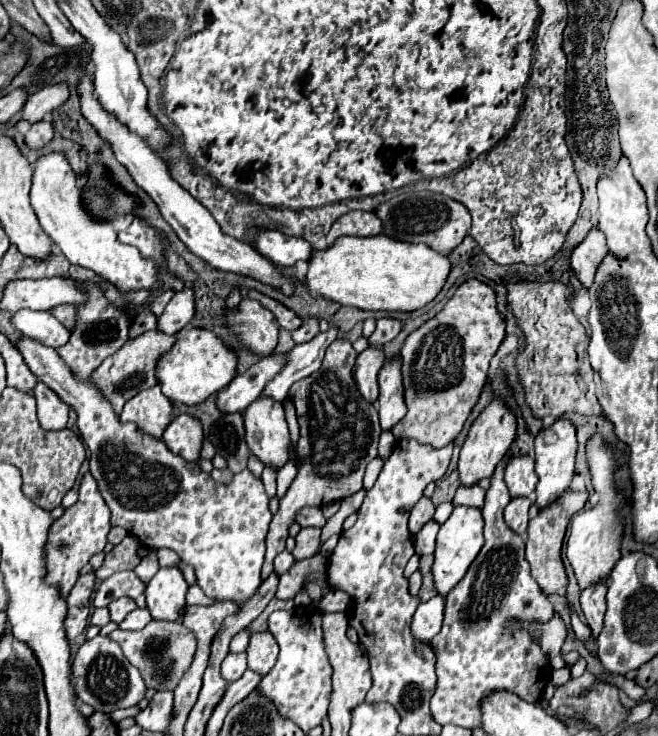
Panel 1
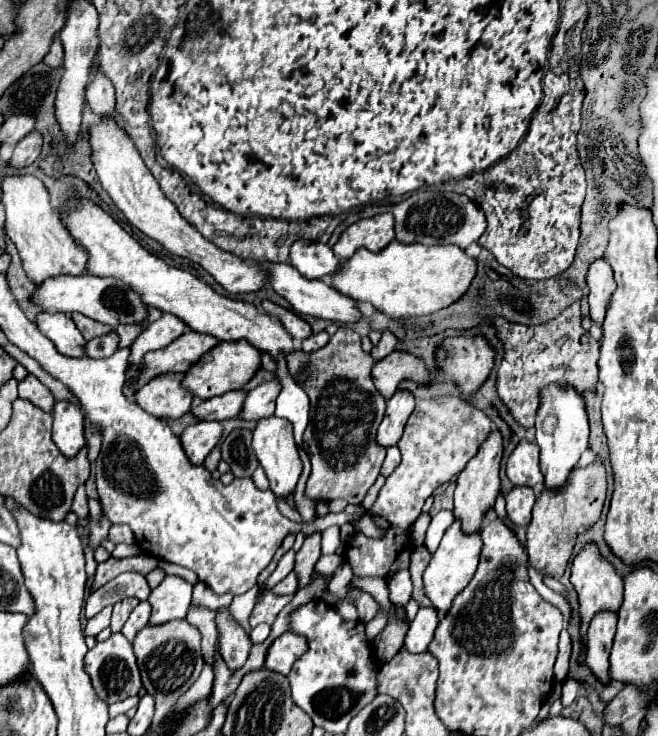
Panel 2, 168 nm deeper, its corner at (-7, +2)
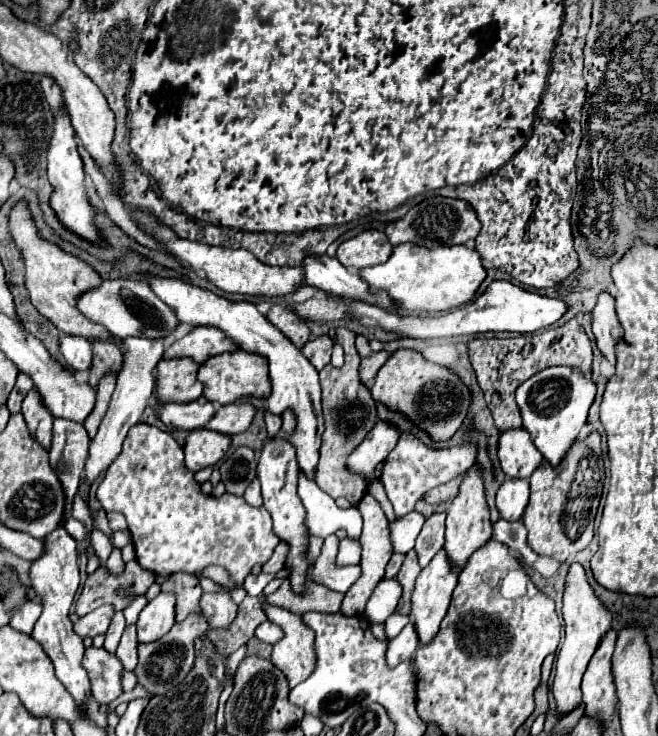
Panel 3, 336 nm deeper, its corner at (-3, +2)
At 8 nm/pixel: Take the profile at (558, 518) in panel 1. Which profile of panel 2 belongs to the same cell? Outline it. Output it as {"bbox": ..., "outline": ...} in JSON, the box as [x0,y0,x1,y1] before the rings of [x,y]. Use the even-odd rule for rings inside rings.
{"bbox":[525,460,607,578],"outline":[[[593,460],[585,468],[573,468],[563,488],[557,490],[545,488],[537,496],[537,502],[533,506],[533,518],[527,526],[525,550],[529,556],[529,564],[537,568],[541,574],[559,578],[565,572],[567,562],[573,554],[579,530],[599,520],[605,502],[605,492],[607,492],[607,482],[605,482],[605,468],[601,460]]]}

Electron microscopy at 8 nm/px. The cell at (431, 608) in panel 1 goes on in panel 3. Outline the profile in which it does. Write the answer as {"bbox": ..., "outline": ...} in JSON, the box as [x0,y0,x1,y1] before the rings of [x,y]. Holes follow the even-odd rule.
{"bbox":[387,622,419,668],"outline":[[[409,622],[393,640],[389,640],[387,646],[387,664],[393,668],[397,664],[401,664],[403,660],[413,658],[415,650],[417,650],[419,638],[417,638],[417,630],[413,626],[413,622]]]}

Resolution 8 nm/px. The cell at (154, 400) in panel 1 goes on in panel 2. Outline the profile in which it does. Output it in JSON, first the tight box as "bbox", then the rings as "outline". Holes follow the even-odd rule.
{"bbox":[135,372,193,418],"outline":[[[165,372],[141,386],[135,394],[135,402],[157,418],[179,418],[189,412],[193,394],[181,386],[183,372]]]}

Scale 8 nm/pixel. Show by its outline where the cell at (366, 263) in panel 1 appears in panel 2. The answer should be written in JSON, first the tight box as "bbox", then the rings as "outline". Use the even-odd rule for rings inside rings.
{"bbox":[331,240,477,318],"outline":[[[393,240],[383,252],[373,254],[365,248],[355,252],[343,268],[331,276],[331,284],[345,296],[357,300],[357,302],[369,302],[379,312],[387,314],[389,318],[415,318],[415,316],[427,316],[437,310],[443,310],[451,304],[455,304],[471,286],[473,278],[477,274],[477,260],[467,256],[465,250],[457,246],[425,246],[425,244],[401,244]]]}

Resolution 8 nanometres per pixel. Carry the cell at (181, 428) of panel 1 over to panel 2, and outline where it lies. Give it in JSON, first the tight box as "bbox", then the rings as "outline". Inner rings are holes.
{"bbox":[181,422,223,466],"outline":[[[197,422],[193,426],[187,426],[181,434],[181,444],[189,460],[199,466],[207,458],[207,454],[219,444],[219,438],[223,434],[221,422]]]}

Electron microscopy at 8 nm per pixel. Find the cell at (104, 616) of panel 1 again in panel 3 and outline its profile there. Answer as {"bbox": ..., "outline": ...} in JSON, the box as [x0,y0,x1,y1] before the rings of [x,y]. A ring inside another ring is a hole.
{"bbox":[73,606,115,638],"outline":[[[99,606],[97,610],[93,610],[93,612],[89,612],[87,616],[79,618],[79,622],[73,626],[73,630],[75,630],[81,638],[85,638],[85,636],[95,638],[95,636],[107,632],[113,614],[115,614],[113,606]]]}

